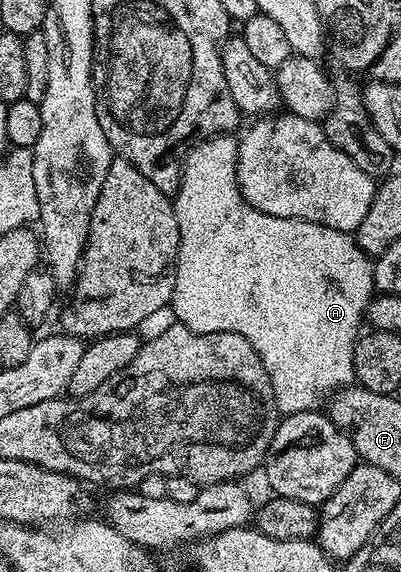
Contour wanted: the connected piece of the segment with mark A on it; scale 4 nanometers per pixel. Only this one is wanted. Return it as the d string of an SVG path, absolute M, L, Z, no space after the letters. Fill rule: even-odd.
M219 135L199 140L187 152L182 162L182 178L177 193L172 197L176 211L176 223L180 231L178 244L178 266L176 267L176 283L174 284L174 300L172 310L179 322L187 325L196 333L235 332L242 335L255 348L256 355L264 365L264 370L271 380L275 397L275 407L279 414L308 413L319 408L318 405L327 400L335 391L346 388L354 381L354 344L358 341L360 330L364 325L366 307L370 298L375 296L374 262L364 252L351 234L336 231L332 227L324 227L320 223L301 221L300 219L284 219L276 215L268 215L253 207L243 199L238 186L238 141L230 135Z

